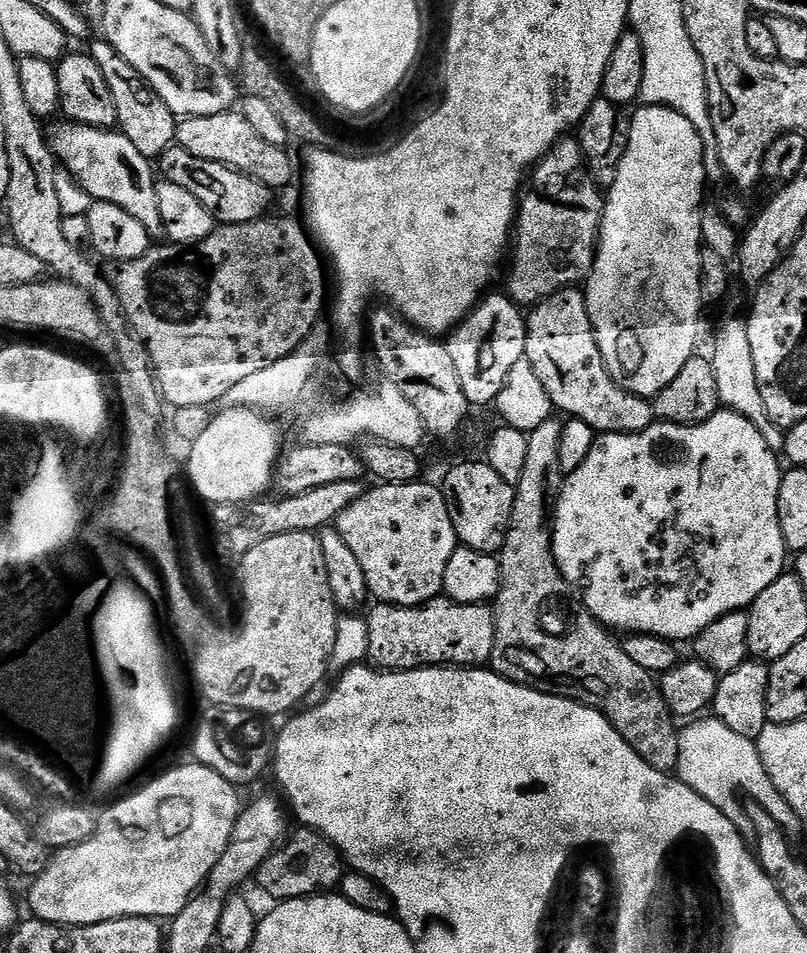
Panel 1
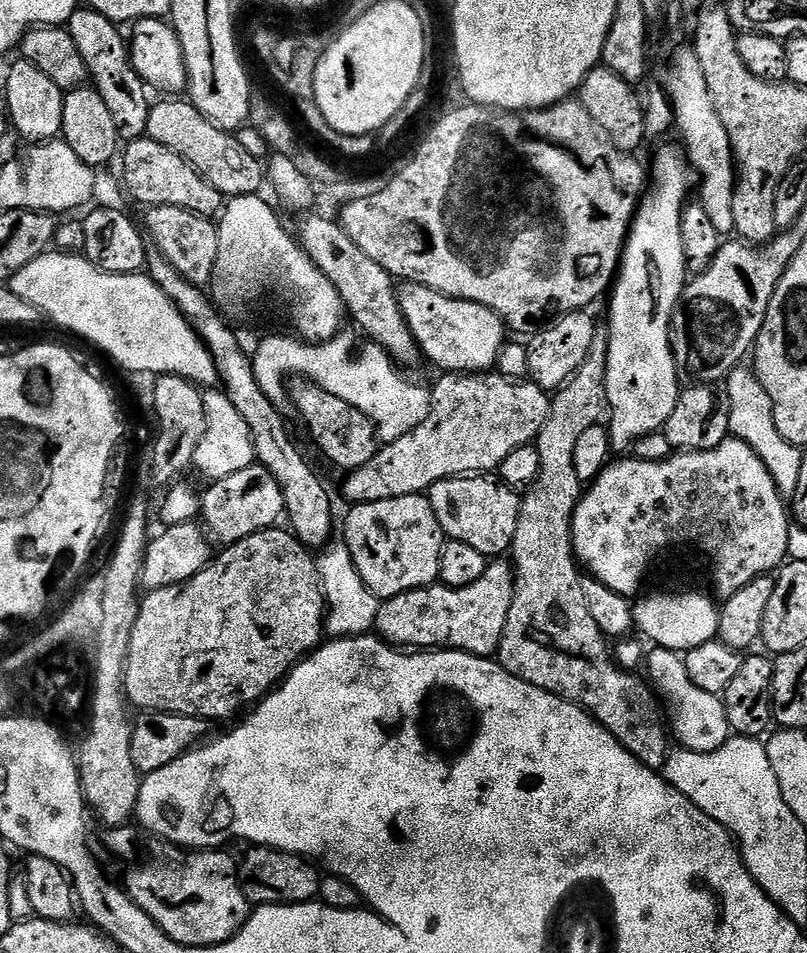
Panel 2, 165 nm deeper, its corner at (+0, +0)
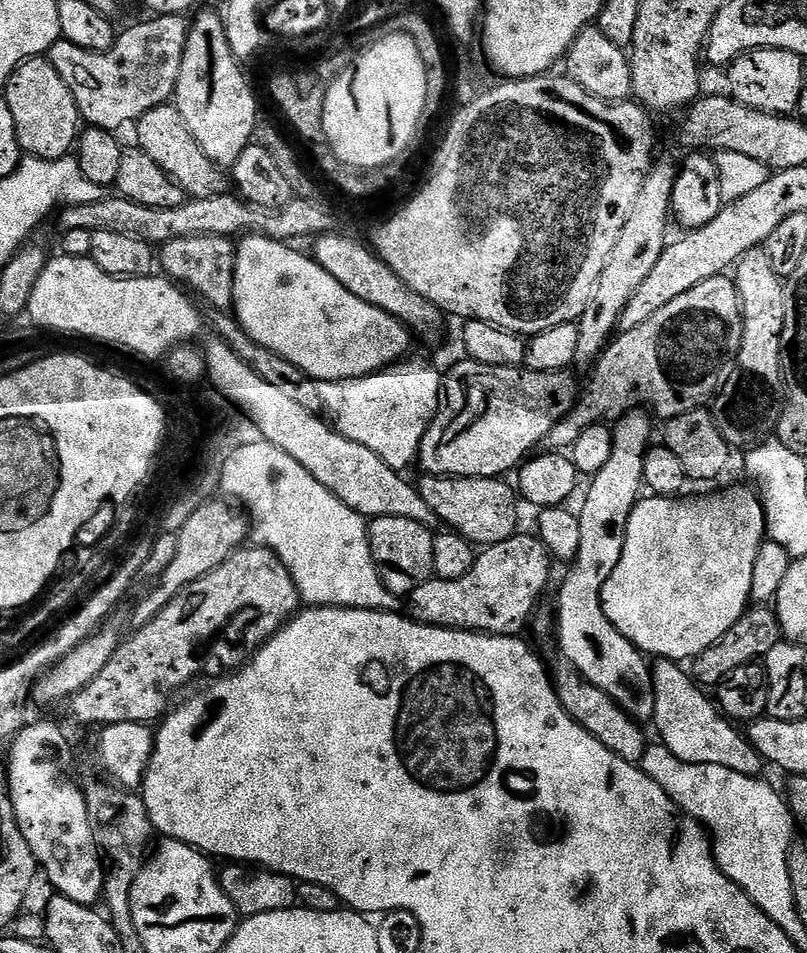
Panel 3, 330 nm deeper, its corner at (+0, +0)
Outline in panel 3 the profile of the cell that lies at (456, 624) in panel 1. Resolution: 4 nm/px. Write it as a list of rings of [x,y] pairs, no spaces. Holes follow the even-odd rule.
[[[535,535],[511,536],[506,542],[489,544],[477,555],[474,566],[462,578],[457,580],[427,580],[418,584],[414,591],[406,597],[406,608],[411,619],[420,624],[430,624],[433,628],[454,628],[458,632],[482,632],[489,636],[520,636],[523,628],[529,627],[534,613],[537,611],[536,603],[540,595],[548,588],[548,579],[552,576],[554,561],[548,555],[548,548]]]

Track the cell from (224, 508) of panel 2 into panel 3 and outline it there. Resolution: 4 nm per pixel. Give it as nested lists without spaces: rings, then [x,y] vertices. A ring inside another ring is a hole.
[[[212,498],[204,502],[182,526],[174,562],[166,567],[160,578],[149,587],[153,588],[137,602],[136,609],[132,612],[131,627],[133,629],[145,628],[186,585],[198,582],[198,578],[202,578],[206,574],[210,574],[210,570],[222,566],[224,559],[231,556],[249,539],[249,517],[235,503],[218,499],[220,498]]]

